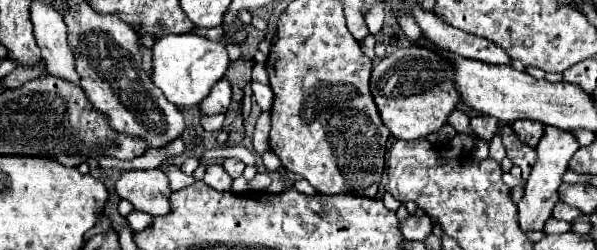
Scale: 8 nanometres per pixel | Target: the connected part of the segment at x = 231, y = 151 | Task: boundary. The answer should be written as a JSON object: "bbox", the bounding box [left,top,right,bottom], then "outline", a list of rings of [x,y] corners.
{"bbox":[201,146,255,165],"outline":[[[224,146],[217,149],[205,151],[201,161],[211,161],[218,158],[240,158],[245,165],[255,165],[254,154],[243,146]]]}

